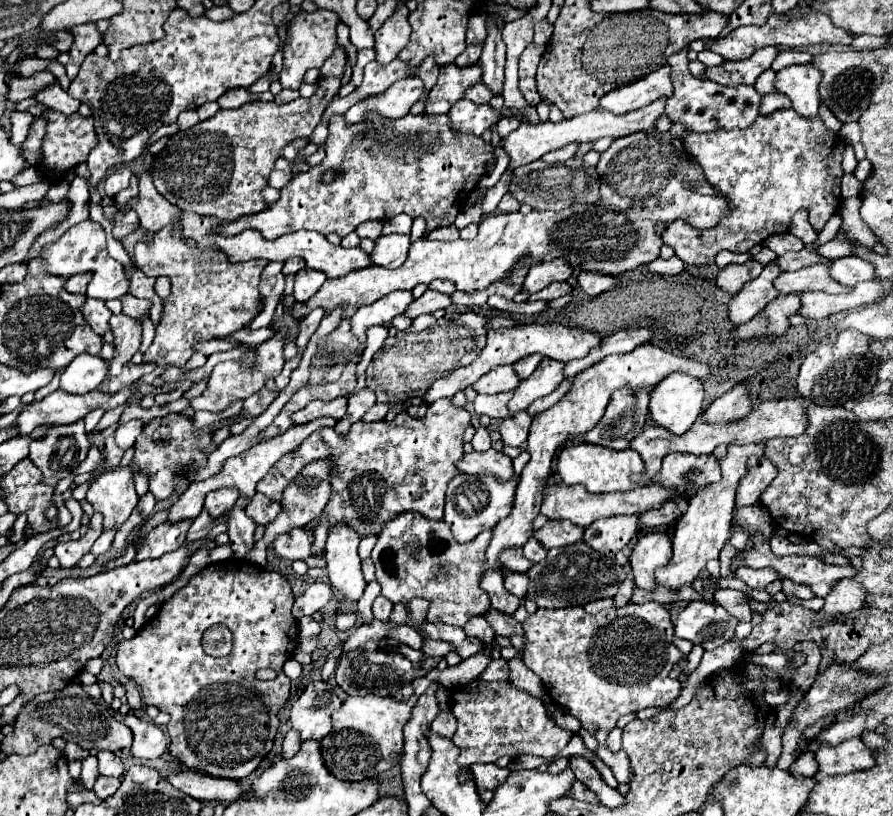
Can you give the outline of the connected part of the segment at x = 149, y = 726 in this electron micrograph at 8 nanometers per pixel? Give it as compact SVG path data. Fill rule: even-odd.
M126 716L122 722L126 726L130 726L130 730L134 732L134 744L130 750L136 758L142 758L142 760L160 758L164 754L164 750L168 748L166 734L154 722L142 720L136 716Z

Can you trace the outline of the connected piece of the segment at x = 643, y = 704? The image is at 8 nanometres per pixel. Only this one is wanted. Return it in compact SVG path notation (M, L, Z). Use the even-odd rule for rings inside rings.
M646 602L646 604L642 604L642 606L638 606L638 604L626 604L626 606L622 606L622 608L602 610L602 612L598 612L596 616L586 614L584 608L580 608L580 606L570 606L570 608L560 608L560 610L538 608L532 616L526 618L526 622L522 624L522 628L524 628L524 634L526 634L526 654L522 654L524 664L526 664L526 666L528 666L528 668L530 668L530 670L542 680L542 684L544 684L546 692L550 694L550 698L552 698L558 706L562 706L570 716L578 718L580 724L582 724L582 728L588 730L588 732L600 742L600 750L596 752L596 755L611 768L616 780L619 783L629 783L632 777L632 772L628 756L624 751L616 753L609 751L606 745L606 736L608 736L610 730L616 726L616 720L618 720L620 716L624 716L624 714L628 714L628 712L638 712L638 710L642 710L642 708L666 708L666 706L670 706L670 704L680 696L680 690L682 690L680 680L670 678L670 672L672 672L674 664L682 658L682 652L674 646L674 628L672 628L670 614L668 614L666 606L662 606L662 604L658 604L658 602Z

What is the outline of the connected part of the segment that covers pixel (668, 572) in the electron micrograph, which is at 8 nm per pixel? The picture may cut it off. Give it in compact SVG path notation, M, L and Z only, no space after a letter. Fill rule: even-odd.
M746 444L746 446L728 446L728 456L720 462L722 468L722 480L716 484L706 486L700 490L688 504L688 512L680 518L676 524L674 532L674 556L672 562L666 566L658 568L654 572L656 584L668 588L668 590L678 590L682 586L688 586L696 580L700 570L706 566L708 560L718 558L720 550L730 538L730 522L732 522L732 510L734 510L734 496L736 496L736 486L740 478L746 476L746 460L752 454L764 454L764 444Z

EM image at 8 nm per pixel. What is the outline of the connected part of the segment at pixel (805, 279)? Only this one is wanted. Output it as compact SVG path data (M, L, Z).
M814 264L810 268L800 268L796 272L784 272L774 280L774 286L780 294L802 294L802 292L826 292L840 294L852 290L850 286L842 286L830 278L830 270L826 264Z

